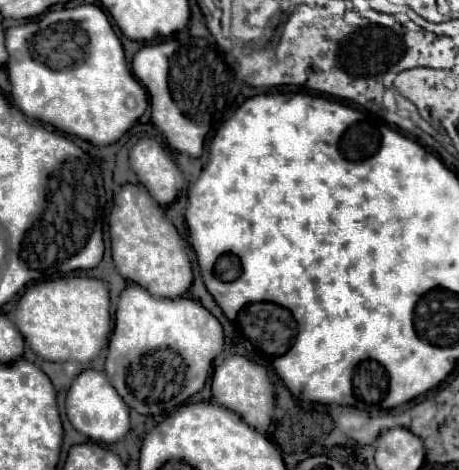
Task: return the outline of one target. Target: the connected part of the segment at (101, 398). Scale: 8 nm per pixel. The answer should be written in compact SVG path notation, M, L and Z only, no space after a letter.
M85 369L83 373L79 373L67 393L65 405L71 425L93 441L111 445L121 441L129 431L129 407L125 405L125 401L121 401L121 395L113 389L105 373L99 373L95 369Z

